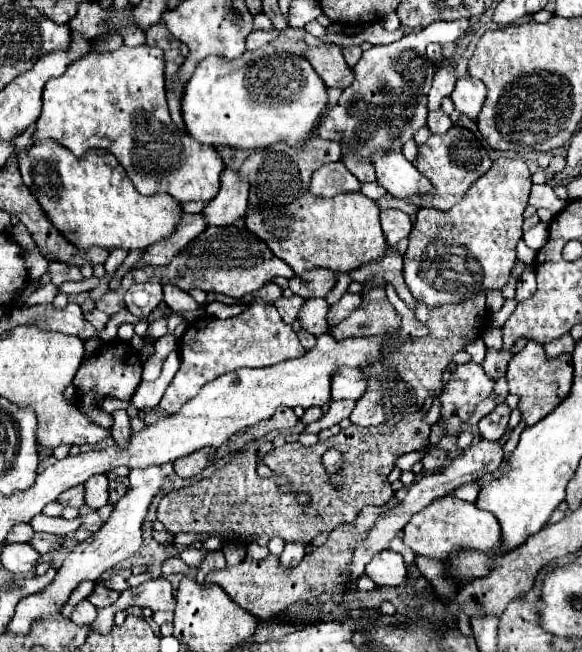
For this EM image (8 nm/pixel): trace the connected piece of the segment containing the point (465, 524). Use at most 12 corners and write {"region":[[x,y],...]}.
{"region":[[454,494],[404,526],[414,554],[446,560],[460,548],[496,550],[494,514]]}

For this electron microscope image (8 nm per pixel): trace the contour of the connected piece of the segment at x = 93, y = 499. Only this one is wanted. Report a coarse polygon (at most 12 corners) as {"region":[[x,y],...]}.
{"region":[[92,476],[86,486],[86,504],[98,510],[108,504],[108,478]]}

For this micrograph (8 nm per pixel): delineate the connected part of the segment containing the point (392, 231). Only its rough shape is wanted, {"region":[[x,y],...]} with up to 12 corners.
{"region":[[380,208],[382,230],[390,246],[412,230],[410,216]]}

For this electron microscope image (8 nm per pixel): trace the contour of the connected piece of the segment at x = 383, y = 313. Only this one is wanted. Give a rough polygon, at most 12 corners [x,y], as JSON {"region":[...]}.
{"region":[[382,286],[368,290],[334,340],[396,334],[402,316]]}

